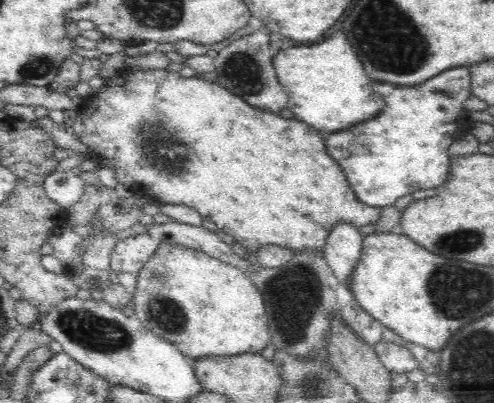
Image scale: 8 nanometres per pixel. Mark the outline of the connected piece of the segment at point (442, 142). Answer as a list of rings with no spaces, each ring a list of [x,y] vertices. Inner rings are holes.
[[[465,66],[447,68],[417,86],[393,86],[387,82],[371,79],[371,88],[380,94],[387,104],[379,116],[349,126],[347,130],[337,130],[323,134],[325,148],[329,156],[337,161],[345,178],[358,200],[367,206],[378,207],[394,205],[407,194],[421,188],[435,188],[443,184],[449,176],[449,158],[447,150],[455,139],[459,139],[466,129],[466,110],[463,102],[472,95],[469,69]]]

